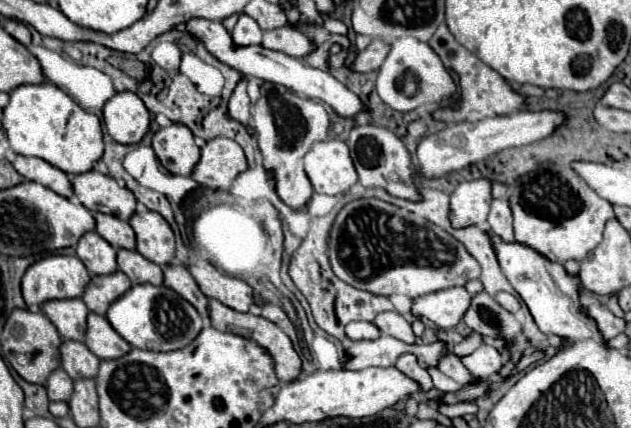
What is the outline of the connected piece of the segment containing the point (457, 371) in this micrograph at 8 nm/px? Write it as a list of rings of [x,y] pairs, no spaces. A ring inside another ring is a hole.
[[[448,351],[446,355],[442,355],[442,357],[438,359],[438,369],[440,369],[444,375],[448,375],[450,379],[454,379],[454,381],[458,381],[458,383],[462,383],[462,385],[476,381],[476,379],[468,373],[468,369],[462,365],[462,361],[460,361],[452,351]]]

